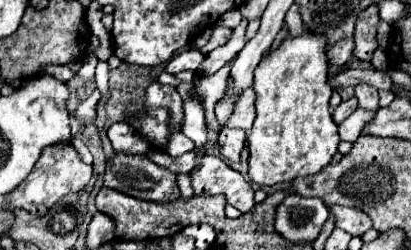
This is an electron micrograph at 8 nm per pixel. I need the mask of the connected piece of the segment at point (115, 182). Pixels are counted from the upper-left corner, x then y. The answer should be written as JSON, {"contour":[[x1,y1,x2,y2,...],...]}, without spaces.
{"contour":[[116,153,114,161,106,167,104,185,130,197,154,203,168,203,180,197,176,175,154,165,144,155,128,157,124,153]]}

